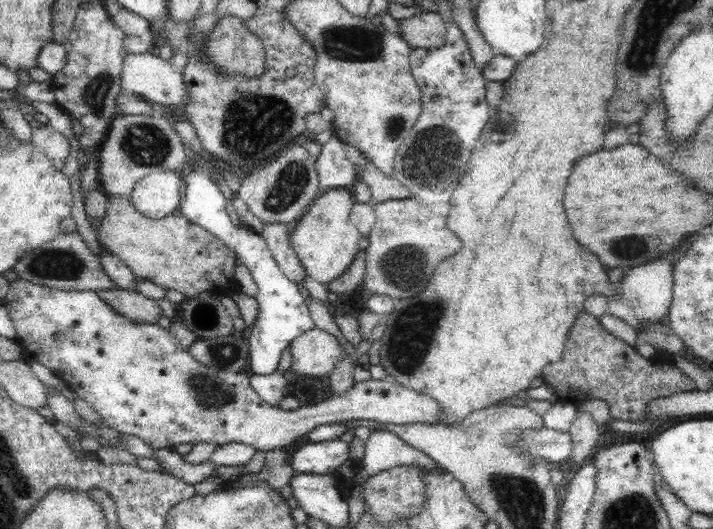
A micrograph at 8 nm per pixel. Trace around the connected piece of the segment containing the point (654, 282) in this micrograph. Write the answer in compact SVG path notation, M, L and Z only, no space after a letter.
M656 258L624 271L622 280L616 284L616 295L608 299L608 312L624 320L636 332L646 325L661 322L669 314L672 302L673 266L668 258Z

